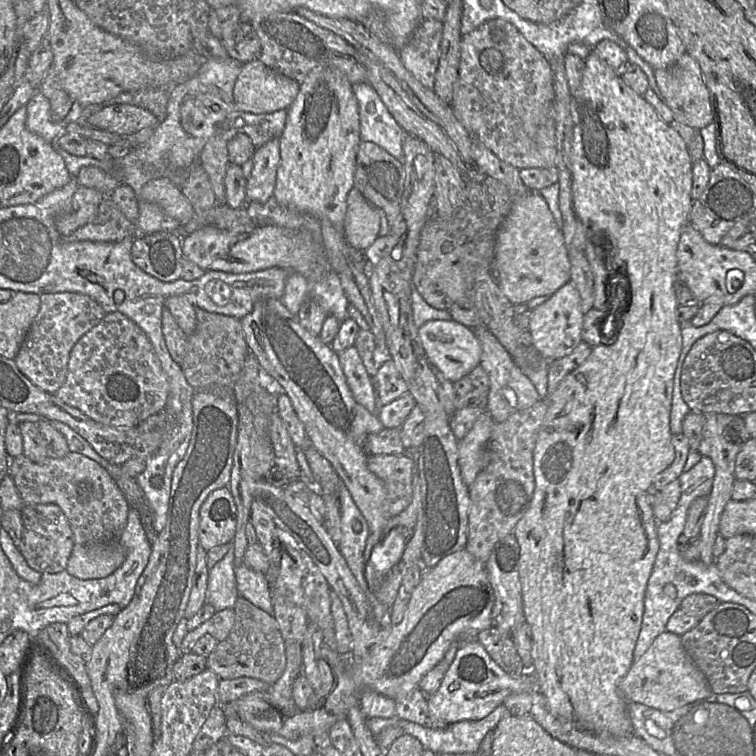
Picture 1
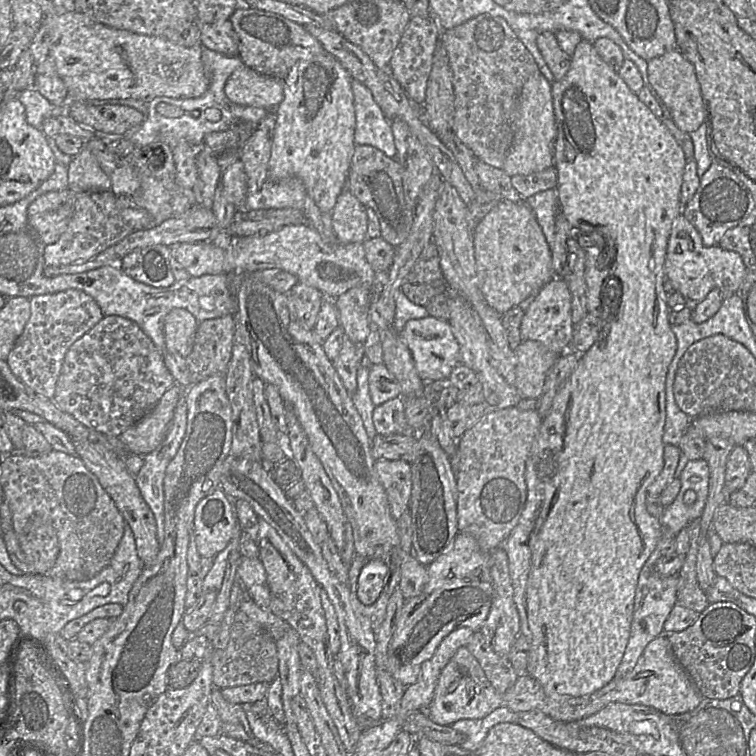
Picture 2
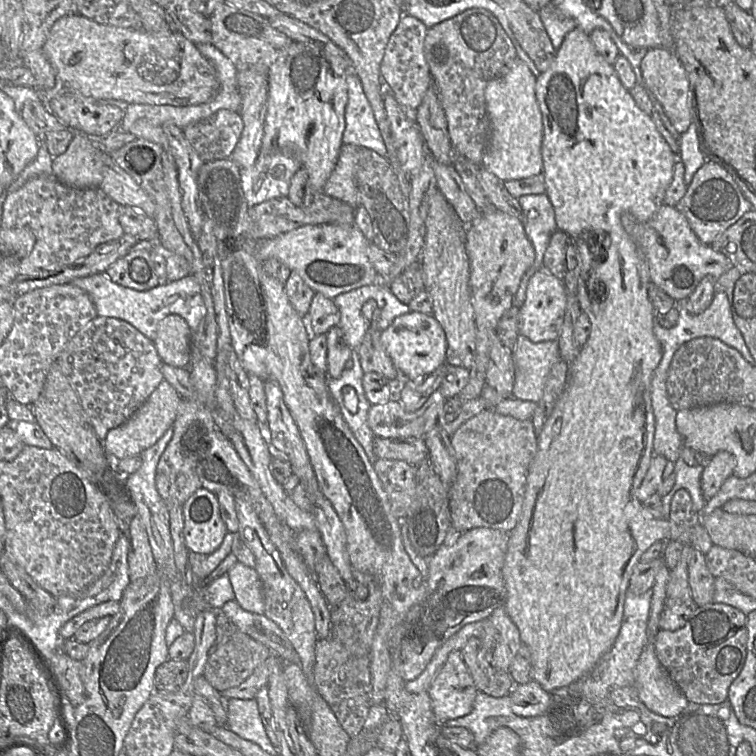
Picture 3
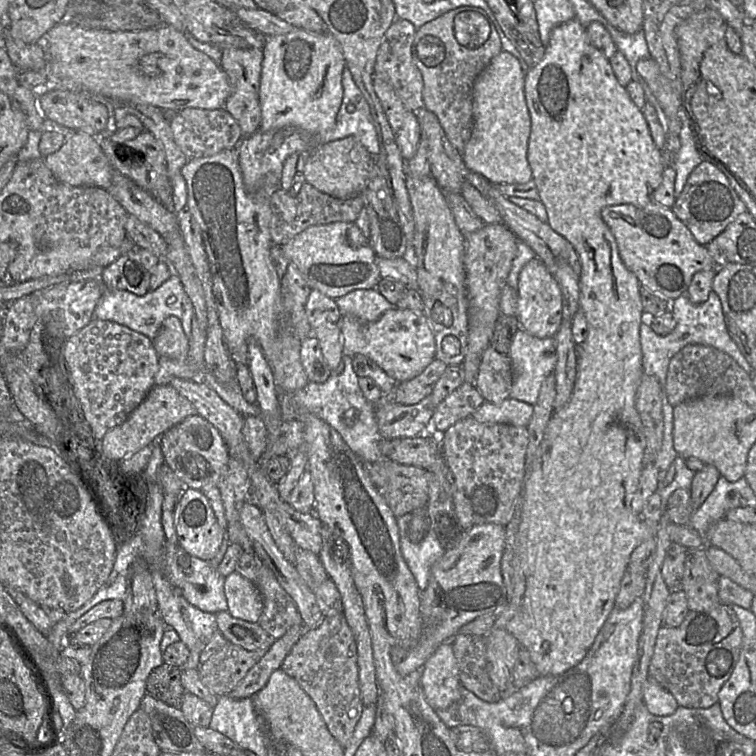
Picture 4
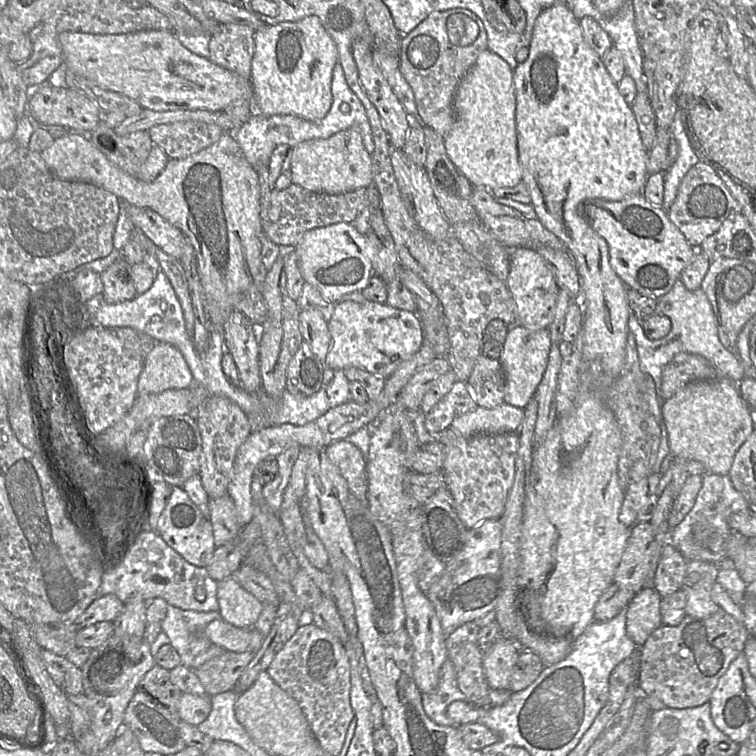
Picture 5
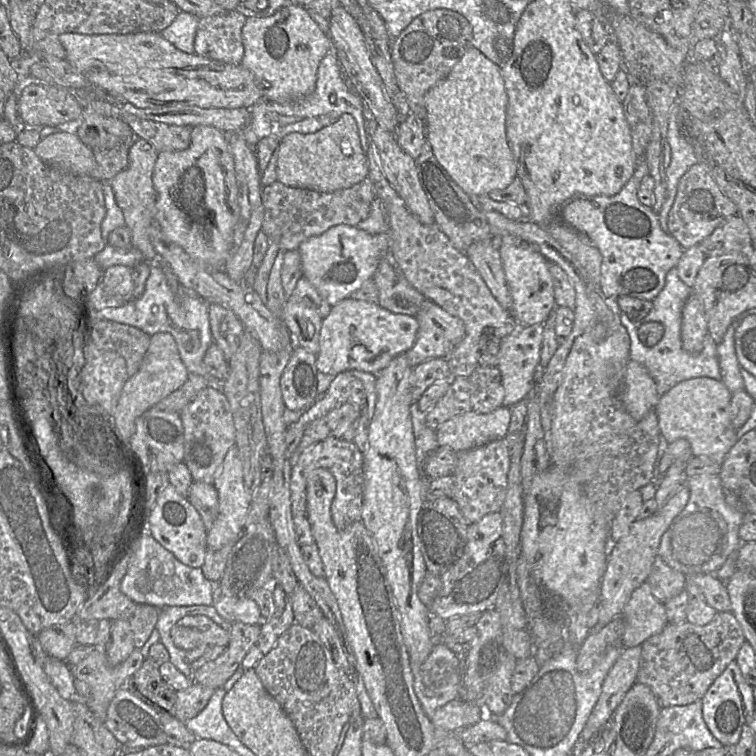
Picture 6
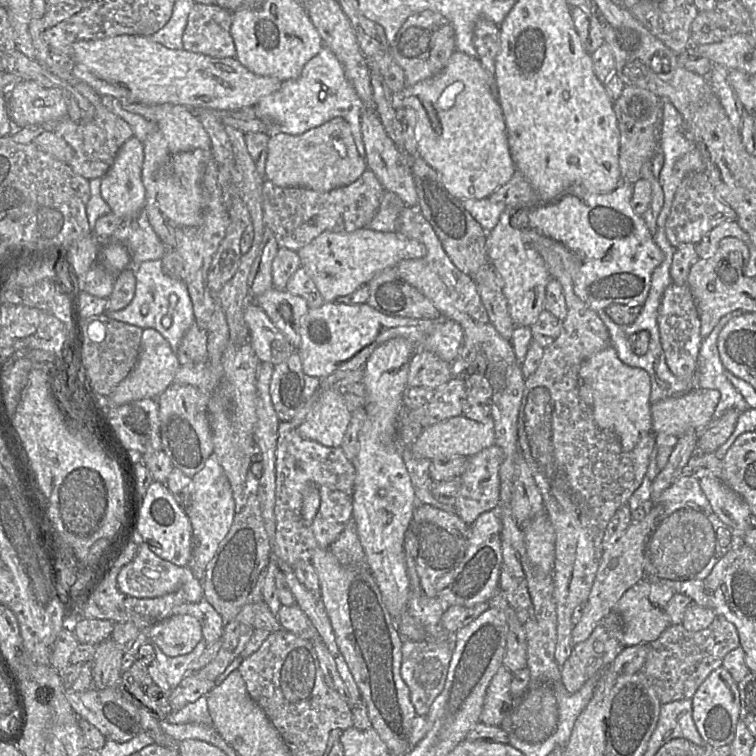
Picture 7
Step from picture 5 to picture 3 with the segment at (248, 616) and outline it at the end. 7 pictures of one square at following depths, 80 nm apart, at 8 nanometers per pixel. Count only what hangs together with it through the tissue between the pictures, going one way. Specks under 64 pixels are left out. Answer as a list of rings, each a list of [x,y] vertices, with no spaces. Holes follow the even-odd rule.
[[[237,561],[227,575],[234,591],[234,600],[246,611],[263,614],[263,585],[257,570]]]

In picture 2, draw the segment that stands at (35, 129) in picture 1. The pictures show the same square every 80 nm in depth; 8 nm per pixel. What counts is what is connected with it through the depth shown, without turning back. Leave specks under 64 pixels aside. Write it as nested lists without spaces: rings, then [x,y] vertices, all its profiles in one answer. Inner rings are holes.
[[[35,87],[21,91],[16,98],[25,108],[26,121],[36,129],[48,117],[67,115],[67,108],[53,106]]]

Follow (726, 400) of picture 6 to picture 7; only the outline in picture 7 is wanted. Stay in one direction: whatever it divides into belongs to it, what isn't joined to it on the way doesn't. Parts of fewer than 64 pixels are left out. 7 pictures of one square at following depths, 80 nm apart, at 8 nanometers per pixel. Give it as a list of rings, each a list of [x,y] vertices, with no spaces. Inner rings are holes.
[[[694,388],[651,405],[652,433],[680,437],[689,430],[703,431],[713,421],[720,393]]]

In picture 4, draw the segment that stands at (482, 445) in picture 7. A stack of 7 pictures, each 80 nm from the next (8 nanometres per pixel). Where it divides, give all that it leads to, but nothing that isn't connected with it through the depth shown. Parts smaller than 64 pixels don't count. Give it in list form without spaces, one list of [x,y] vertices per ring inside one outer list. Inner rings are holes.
[[[508,397],[500,403],[484,402],[471,416],[480,423],[527,426],[534,405]]]

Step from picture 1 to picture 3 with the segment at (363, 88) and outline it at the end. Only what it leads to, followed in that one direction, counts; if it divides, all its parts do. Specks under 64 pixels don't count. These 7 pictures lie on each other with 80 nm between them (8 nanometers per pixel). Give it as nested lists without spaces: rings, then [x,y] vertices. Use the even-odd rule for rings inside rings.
[[[351,72],[346,82],[348,100],[345,108],[344,144],[366,147],[386,157],[387,149],[361,81]]]

